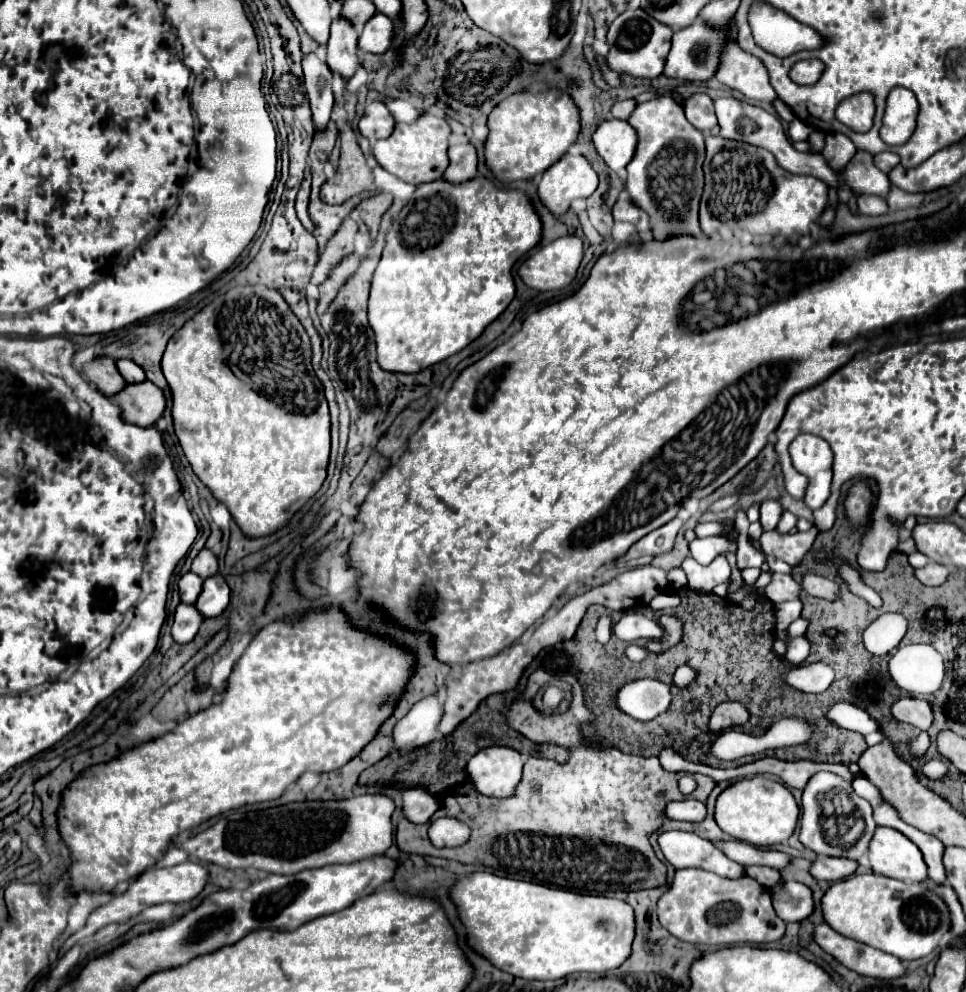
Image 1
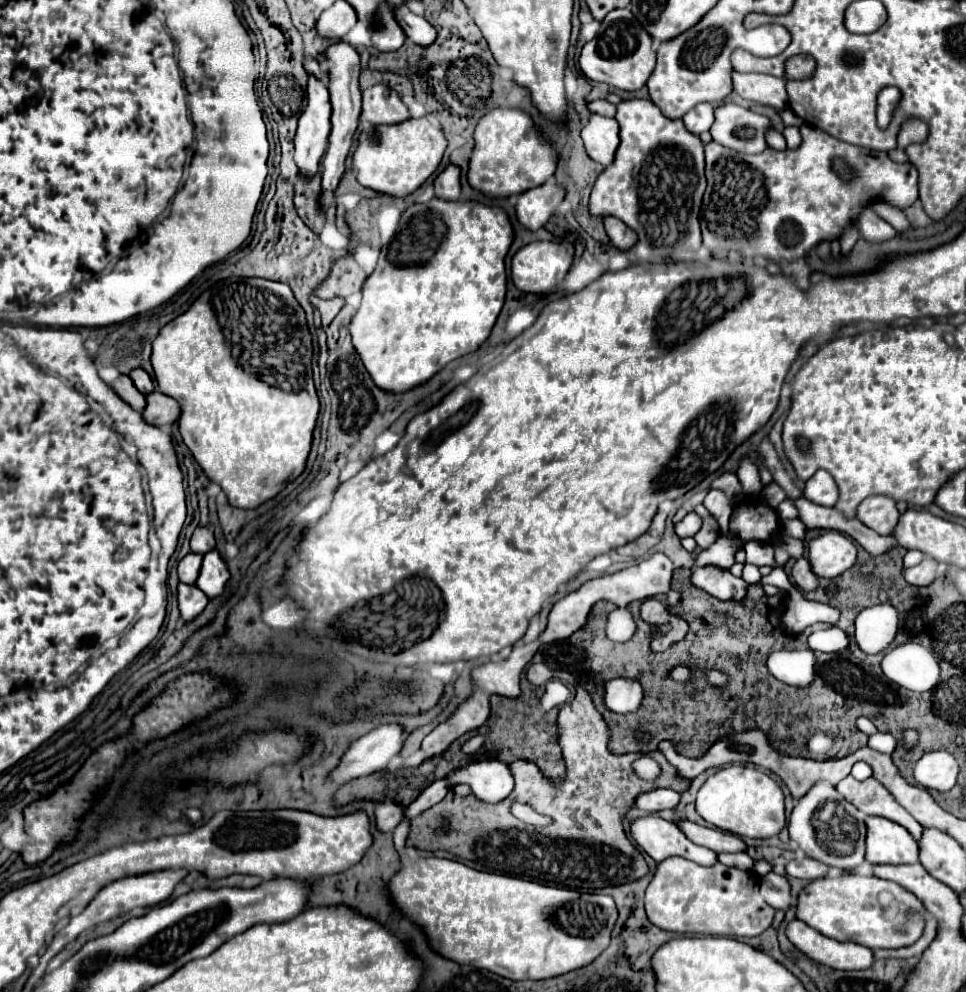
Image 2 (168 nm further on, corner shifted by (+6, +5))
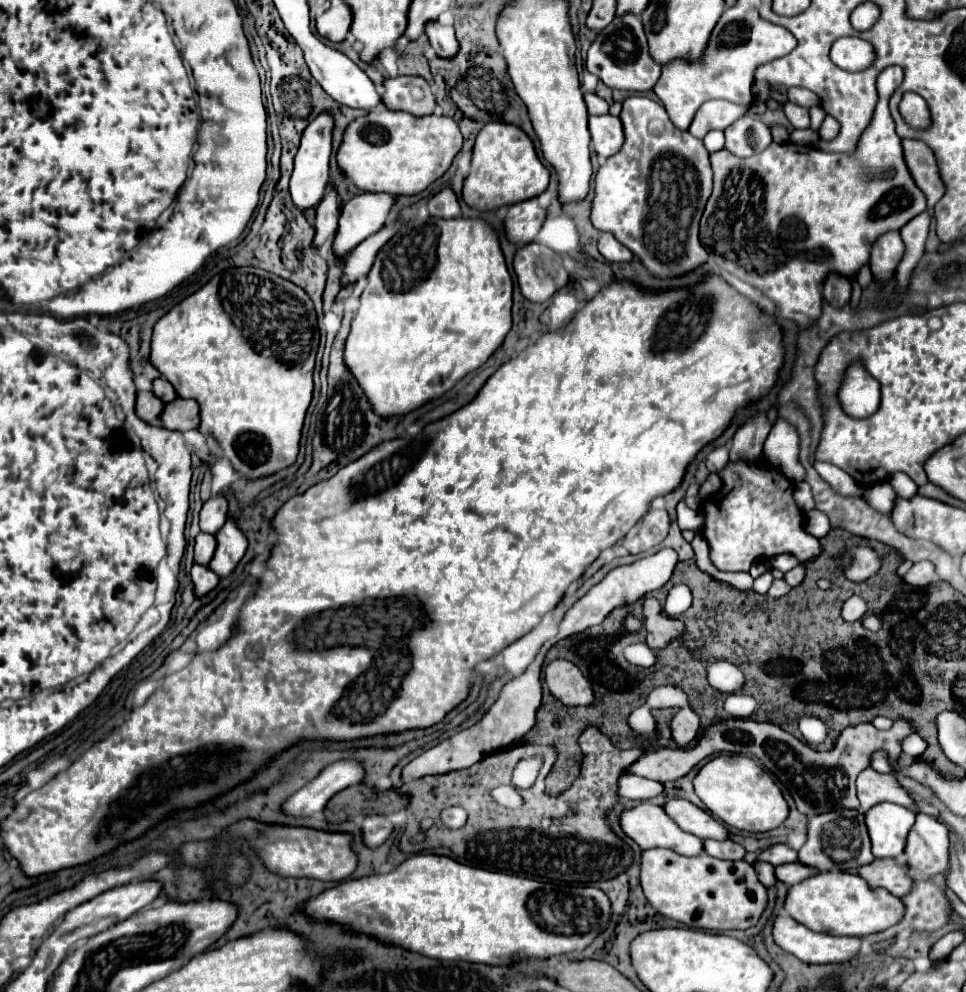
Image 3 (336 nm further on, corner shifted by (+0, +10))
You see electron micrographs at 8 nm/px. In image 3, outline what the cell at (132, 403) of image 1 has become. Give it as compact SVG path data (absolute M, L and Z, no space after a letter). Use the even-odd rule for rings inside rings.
M180 399L164 405L160 413L160 425L172 431L188 431L198 427L198 403L194 399Z

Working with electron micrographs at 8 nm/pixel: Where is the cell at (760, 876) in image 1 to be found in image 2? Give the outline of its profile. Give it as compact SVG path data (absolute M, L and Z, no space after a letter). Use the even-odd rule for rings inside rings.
M736 852L736 854L718 854L718 862L726 866L736 866L740 870L750 870L754 860L746 852Z

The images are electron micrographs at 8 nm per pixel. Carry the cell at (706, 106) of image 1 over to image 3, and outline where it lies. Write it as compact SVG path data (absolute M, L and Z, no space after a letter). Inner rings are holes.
M706 101L694 115L688 131L702 139L712 129L726 129L736 117L742 117L746 113L746 105L736 105L730 101Z

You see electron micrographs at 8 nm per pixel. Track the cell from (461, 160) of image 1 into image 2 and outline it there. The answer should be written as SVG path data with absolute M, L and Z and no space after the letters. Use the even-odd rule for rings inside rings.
M448 166L438 178L434 180L434 196L442 200L458 200L460 196L460 168Z

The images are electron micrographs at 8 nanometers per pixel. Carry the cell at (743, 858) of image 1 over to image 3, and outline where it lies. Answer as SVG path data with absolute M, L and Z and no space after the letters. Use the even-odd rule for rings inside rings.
M672 799L664 805L664 809L682 831L688 831L700 839L716 839L716 841L730 839L730 831L722 821L714 819L710 813L698 809L686 799Z

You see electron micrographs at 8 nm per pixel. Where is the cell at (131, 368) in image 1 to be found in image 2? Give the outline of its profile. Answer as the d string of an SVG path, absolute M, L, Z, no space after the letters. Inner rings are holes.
M140 368L132 370L130 378L132 378L134 386L136 386L142 394L150 394L150 392L154 392L154 382L152 382L152 378L150 378L144 370L140 370Z

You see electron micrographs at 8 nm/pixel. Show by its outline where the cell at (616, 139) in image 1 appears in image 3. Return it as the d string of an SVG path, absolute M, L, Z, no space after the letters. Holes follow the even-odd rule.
M600 115L588 117L588 129L592 135L592 145L598 157L608 159L612 157L624 143L622 121L614 115Z

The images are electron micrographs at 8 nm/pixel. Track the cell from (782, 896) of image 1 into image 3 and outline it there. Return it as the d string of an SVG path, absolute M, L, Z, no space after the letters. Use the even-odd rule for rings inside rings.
M754 863L754 869L758 873L758 879L768 887L768 889L774 889L776 887L776 875L774 875L774 865L770 863Z

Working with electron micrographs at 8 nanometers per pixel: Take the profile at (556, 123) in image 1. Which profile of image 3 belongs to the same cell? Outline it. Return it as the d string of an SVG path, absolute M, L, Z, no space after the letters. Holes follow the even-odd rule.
M490 121L486 123L474 145L472 169L464 181L462 197L470 207L478 211L492 211L502 205L512 205L516 201L540 195L550 183L550 171L538 159L532 139L516 125Z

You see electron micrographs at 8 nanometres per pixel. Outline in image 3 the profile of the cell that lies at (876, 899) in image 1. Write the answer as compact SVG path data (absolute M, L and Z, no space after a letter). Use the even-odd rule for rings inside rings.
M826 871L812 875L788 889L784 909L800 923L812 931L828 935L852 935L866 937L872 933L882 933L902 921L906 907L900 897L892 895L888 889L872 889L860 875L846 871Z

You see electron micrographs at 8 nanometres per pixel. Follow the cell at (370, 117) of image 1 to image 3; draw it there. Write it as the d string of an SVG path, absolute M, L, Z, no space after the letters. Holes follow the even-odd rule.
M394 77L384 81L382 103L390 111L406 111L414 117L434 111L434 95L422 77Z

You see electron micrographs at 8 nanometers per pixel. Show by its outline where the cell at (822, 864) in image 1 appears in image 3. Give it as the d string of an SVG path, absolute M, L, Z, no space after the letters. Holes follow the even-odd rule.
M794 861L794 863L786 863L786 865L778 865L776 867L776 879L788 883L788 885L794 885L794 883L800 883L802 879L814 875L816 871L810 869L808 865L800 863L800 861Z

